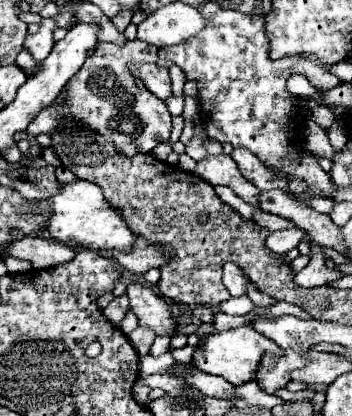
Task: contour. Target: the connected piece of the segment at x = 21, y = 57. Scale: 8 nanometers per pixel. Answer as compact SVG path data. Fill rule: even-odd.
M22 50L22 52L18 54L18 58L16 58L16 66L30 78L30 72L36 68L36 62L34 62L34 58L30 56L30 52Z

